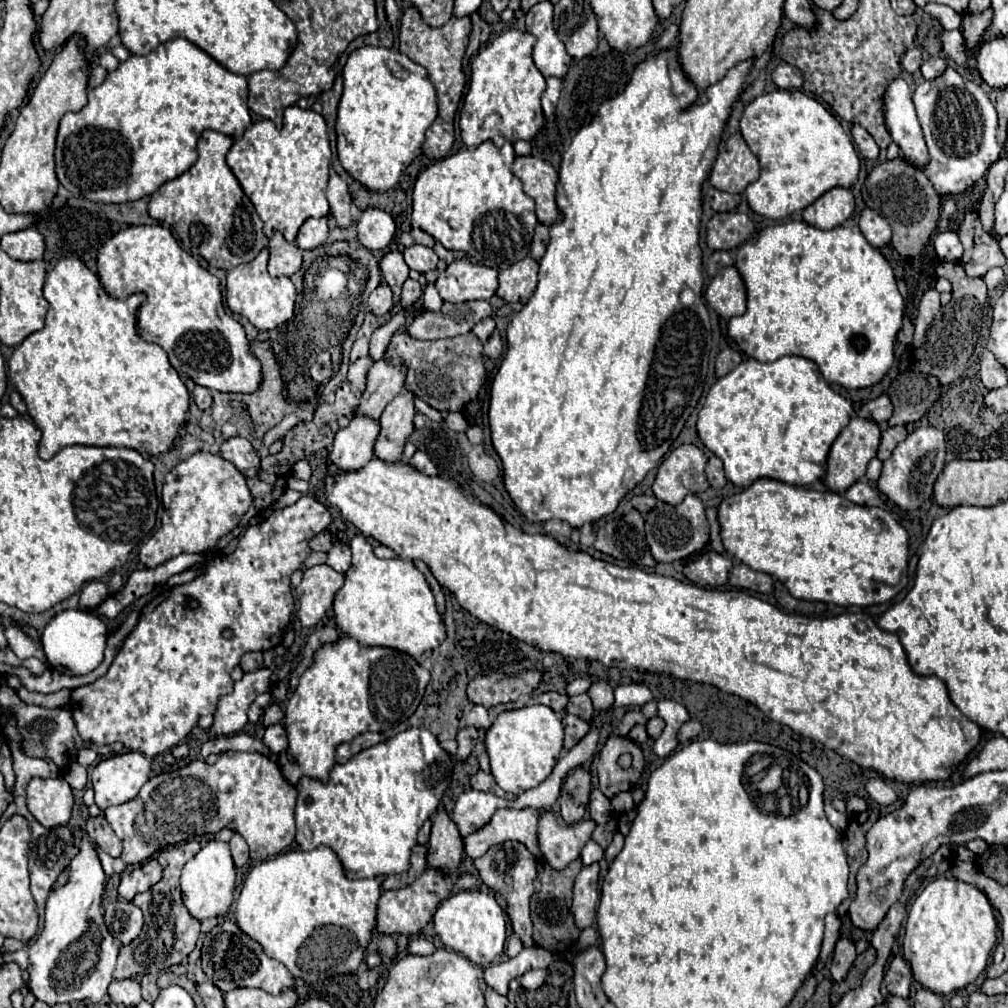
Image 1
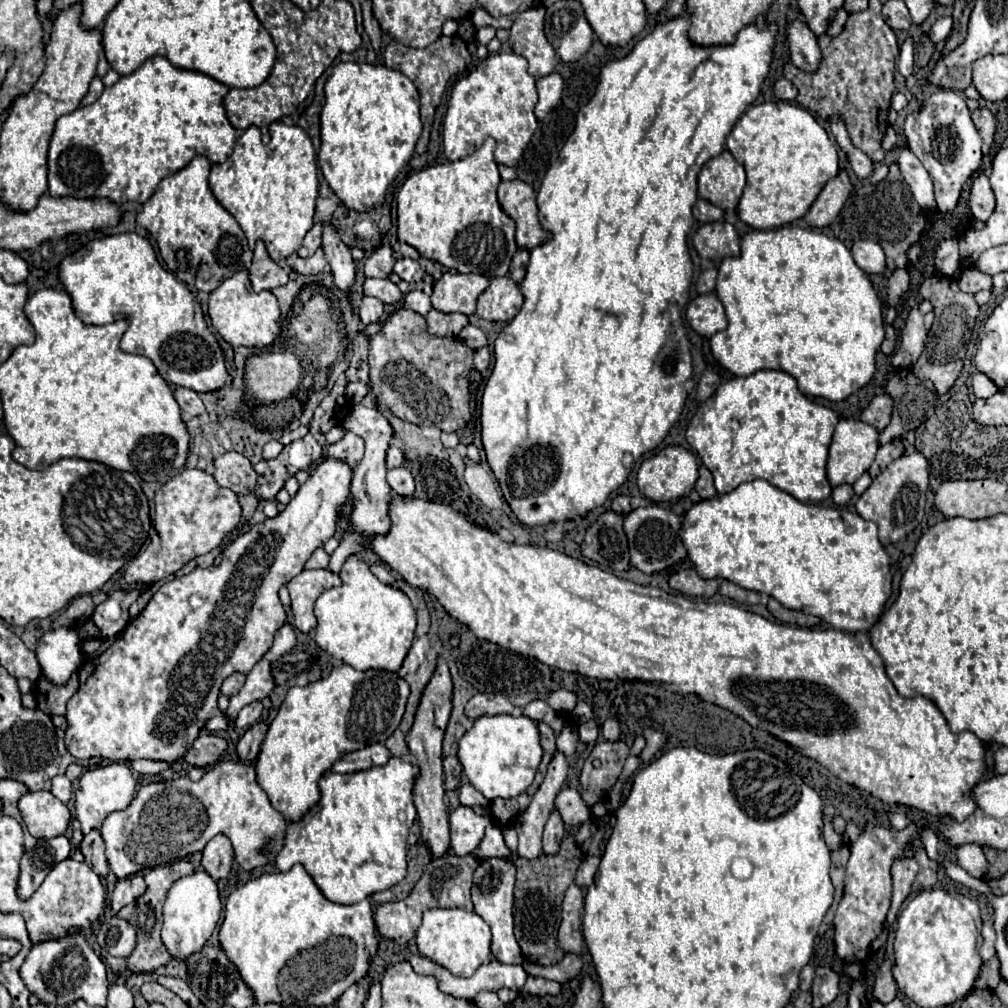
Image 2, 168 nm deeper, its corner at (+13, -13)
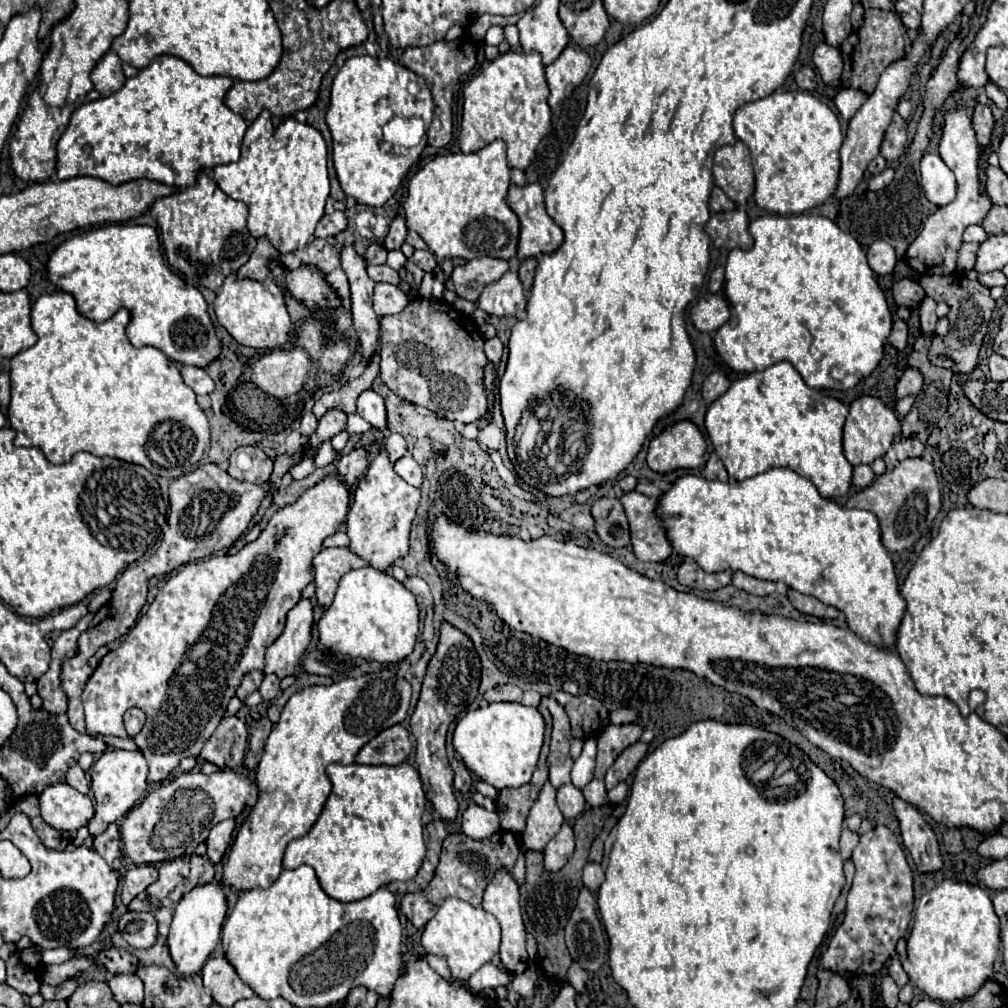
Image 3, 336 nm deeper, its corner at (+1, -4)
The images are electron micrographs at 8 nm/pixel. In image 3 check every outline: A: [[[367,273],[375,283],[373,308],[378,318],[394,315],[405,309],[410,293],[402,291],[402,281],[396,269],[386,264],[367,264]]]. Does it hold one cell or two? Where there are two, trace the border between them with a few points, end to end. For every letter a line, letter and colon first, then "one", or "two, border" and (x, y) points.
A: two, border (375, 284), (382, 281), (401, 285)

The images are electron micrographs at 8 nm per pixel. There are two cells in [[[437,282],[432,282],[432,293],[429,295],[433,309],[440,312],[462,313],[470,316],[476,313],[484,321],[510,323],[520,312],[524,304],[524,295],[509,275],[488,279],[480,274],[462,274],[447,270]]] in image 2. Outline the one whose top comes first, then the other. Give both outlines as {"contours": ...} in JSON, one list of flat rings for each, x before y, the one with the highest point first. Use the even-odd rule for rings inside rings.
{"contours":[[[447,270,441,277,431,284,433,289,429,297,433,309,446,314,474,314,478,297,488,288,489,279,480,274,462,274,452,270]],[[509,275,489,279,489,285,478,297,476,314,484,321,510,323,520,312,524,295]]]}

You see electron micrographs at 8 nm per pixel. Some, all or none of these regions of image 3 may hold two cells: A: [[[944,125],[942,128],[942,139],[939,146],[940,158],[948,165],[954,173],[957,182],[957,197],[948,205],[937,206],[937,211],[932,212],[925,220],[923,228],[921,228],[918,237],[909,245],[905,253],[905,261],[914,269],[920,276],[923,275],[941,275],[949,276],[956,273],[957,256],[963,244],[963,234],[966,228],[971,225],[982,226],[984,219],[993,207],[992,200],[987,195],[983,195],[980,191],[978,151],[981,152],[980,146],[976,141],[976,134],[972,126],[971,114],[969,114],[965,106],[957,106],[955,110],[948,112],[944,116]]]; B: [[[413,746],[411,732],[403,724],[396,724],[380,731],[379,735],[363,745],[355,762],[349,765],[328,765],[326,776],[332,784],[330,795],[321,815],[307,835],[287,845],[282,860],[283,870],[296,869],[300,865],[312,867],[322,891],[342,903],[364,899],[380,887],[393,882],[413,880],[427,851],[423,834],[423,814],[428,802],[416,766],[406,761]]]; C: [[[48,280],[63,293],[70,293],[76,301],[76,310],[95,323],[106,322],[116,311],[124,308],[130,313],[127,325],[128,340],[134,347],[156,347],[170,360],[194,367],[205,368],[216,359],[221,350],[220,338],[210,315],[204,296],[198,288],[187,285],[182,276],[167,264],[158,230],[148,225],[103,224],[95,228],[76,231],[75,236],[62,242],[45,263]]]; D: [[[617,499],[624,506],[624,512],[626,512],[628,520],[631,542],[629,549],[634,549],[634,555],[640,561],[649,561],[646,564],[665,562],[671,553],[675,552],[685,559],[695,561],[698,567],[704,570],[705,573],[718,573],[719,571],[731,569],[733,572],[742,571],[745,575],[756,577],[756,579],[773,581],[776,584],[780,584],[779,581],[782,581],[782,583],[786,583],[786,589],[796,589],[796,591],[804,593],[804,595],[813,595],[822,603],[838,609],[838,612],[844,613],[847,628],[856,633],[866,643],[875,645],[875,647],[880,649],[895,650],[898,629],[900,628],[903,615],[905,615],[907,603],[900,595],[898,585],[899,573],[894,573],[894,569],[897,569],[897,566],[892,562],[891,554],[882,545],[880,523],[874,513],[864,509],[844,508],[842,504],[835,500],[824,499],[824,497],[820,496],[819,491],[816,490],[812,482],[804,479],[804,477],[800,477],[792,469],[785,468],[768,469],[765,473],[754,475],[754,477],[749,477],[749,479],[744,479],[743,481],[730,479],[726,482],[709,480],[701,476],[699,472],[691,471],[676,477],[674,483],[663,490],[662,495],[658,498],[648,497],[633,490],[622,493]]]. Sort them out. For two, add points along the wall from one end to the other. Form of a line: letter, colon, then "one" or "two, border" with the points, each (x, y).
A: one
B: two, border (355, 762), (391, 765), (406, 762)
C: one
D: two, border (657, 498), (654, 514), (662, 525), (673, 551)

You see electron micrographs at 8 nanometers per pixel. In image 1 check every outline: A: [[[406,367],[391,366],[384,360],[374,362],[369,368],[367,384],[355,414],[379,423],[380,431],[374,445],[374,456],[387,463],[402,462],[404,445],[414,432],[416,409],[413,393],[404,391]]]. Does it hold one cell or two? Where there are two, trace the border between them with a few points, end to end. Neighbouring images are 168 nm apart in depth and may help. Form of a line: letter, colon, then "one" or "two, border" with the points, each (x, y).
A: two, border (403, 391), (382, 409), (378, 421)

